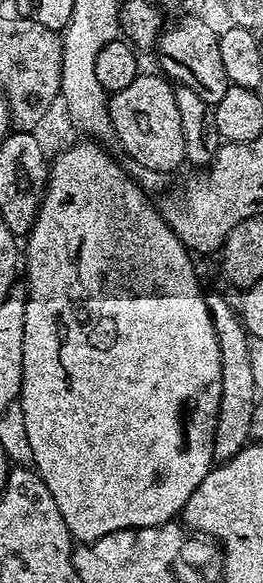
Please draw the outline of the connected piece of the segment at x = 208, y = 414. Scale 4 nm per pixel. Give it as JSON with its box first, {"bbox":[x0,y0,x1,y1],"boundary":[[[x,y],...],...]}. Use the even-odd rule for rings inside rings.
{"bbox":[19,142,221,542],"boundary":[[[77,142],[73,146],[61,153],[52,161],[49,169],[49,179],[45,185],[45,195],[41,198],[41,206],[37,210],[37,217],[29,228],[23,240],[23,276],[29,279],[27,287],[27,303],[25,306],[25,317],[23,318],[23,382],[21,383],[21,394],[19,403],[23,410],[23,419],[27,425],[27,439],[31,441],[31,461],[32,467],[43,478],[47,490],[51,490],[51,498],[55,498],[55,506],[59,506],[59,514],[63,514],[63,522],[67,522],[69,534],[77,542],[92,542],[101,536],[111,534],[115,530],[124,528],[150,528],[156,524],[167,524],[174,519],[173,516],[184,509],[187,498],[195,494],[195,486],[203,482],[203,478],[209,473],[209,469],[214,467],[213,459],[213,435],[215,434],[215,422],[219,414],[219,398],[221,397],[221,354],[219,352],[219,342],[215,334],[215,326],[211,322],[211,314],[207,310],[205,301],[206,293],[201,292],[201,284],[197,281],[197,272],[193,269],[194,257],[181,239],[179,239],[165,221],[165,217],[148,200],[150,198],[144,188],[136,184],[121,169],[120,163],[114,158],[100,143]]]}

